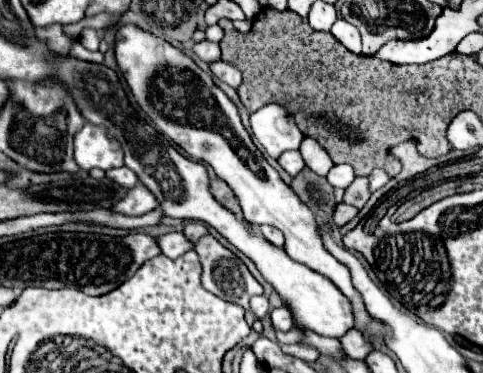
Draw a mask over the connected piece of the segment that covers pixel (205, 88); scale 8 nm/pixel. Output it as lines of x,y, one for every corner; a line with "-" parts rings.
124,24
116,30
114,56
120,72
130,86
136,104
150,118
152,126
180,146
192,160
202,160
210,164
218,178
222,178
232,192
236,194
244,220
254,226
270,224
282,230
286,242
286,254
310,270
326,276
354,306
356,328
362,332
372,332
382,338
384,324
376,324
368,312
364,312
364,302
356,296
348,268
336,262
332,254
322,246
318,224
306,204
300,204
300,198
292,192
290,186
282,182
278,172
264,160
262,152
254,146
248,130
240,120
238,106
214,84
212,76
200,70
190,56
174,48
170,42
134,26

